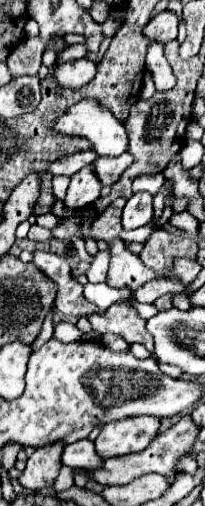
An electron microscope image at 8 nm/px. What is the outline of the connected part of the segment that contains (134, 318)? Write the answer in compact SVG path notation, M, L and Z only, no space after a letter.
M113 304L105 314L89 314L87 316L93 332L97 334L117 334L127 342L141 342L153 352L153 336L145 330L145 320L135 312L133 306L127 304Z

